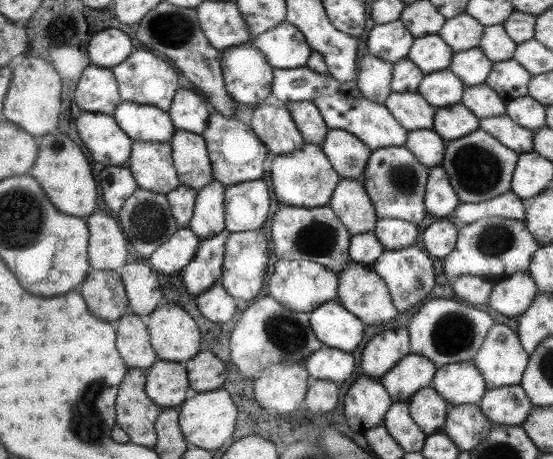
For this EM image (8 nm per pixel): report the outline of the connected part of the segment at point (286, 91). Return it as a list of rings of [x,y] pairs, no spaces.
[[[306,66],[293,69],[272,69],[270,94],[283,104],[311,102],[322,116],[326,128],[341,130],[358,138],[370,151],[390,146],[403,147],[407,130],[399,126],[384,104],[366,100],[355,86],[356,79],[339,82],[329,73],[318,73]]]

